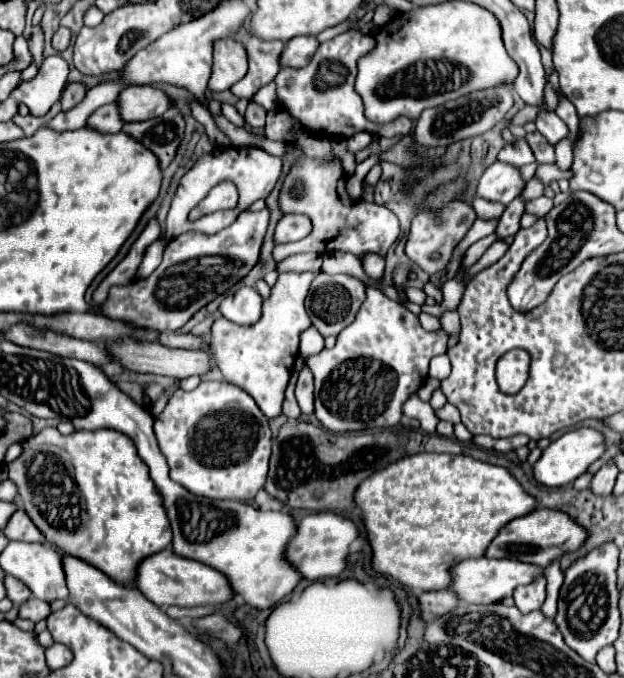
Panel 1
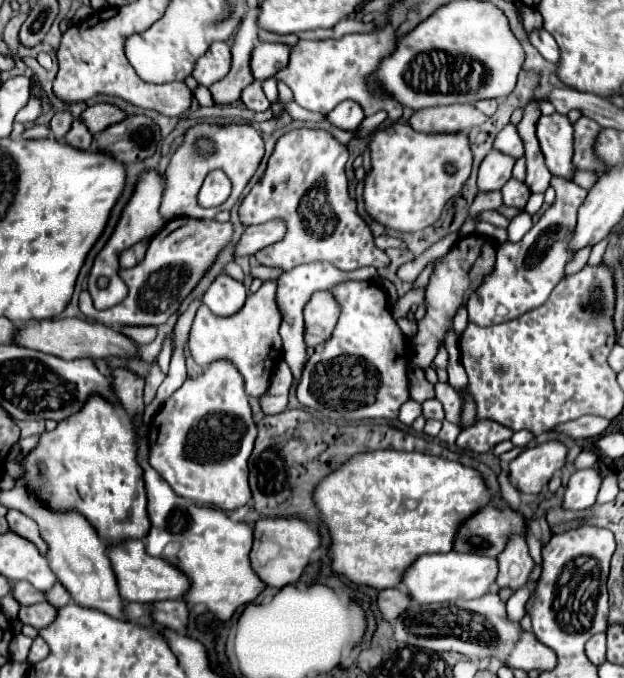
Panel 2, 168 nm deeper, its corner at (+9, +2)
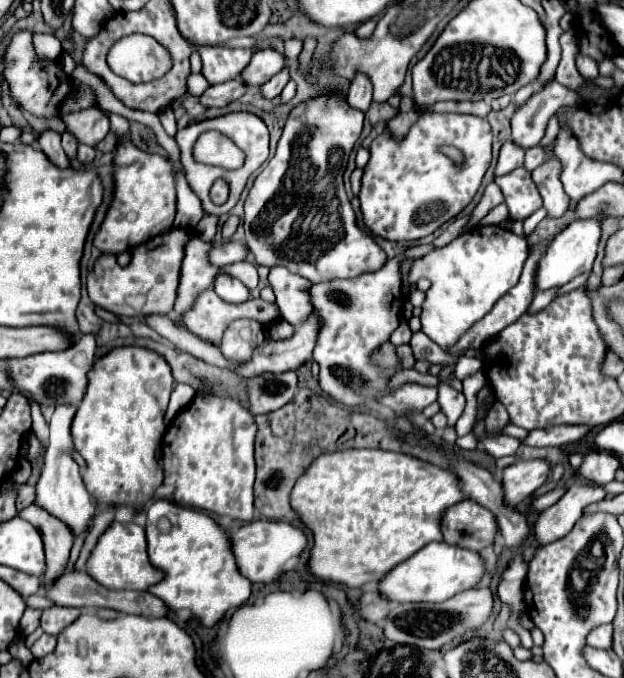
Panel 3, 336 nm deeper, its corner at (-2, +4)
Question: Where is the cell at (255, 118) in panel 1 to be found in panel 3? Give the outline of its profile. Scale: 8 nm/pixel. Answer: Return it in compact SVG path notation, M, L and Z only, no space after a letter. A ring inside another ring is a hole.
M281 70L279 74L275 74L269 82L265 82L261 86L261 96L267 100L273 100L281 94L281 90L285 88L285 84L289 82L289 70Z

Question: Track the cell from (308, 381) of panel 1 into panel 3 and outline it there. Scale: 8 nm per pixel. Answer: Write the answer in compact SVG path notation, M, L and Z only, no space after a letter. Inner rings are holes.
M271 268L269 284L277 296L277 304L281 308L283 320L289 324L303 324L307 316L313 312L311 308L311 282L303 280L297 274L291 274L287 268Z

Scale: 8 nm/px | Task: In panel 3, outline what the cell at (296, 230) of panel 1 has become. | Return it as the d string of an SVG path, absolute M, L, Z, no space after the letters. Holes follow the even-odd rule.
M215 242L209 260L215 266L225 266L225 264L233 264L233 262L243 262L247 258L247 244L245 242Z

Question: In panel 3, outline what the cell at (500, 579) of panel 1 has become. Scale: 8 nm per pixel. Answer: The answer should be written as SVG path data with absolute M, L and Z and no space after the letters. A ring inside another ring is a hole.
M431 542L409 560L395 566L395 572L389 572L379 582L379 592L391 602L443 602L459 592L477 588L483 576L485 560L477 552L455 548L445 542Z

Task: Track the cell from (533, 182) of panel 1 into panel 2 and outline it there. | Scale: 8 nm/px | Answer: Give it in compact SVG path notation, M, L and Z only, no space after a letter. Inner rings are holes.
M478 192L474 202L470 204L468 218L476 218L484 210L496 210L502 206L502 194L500 192Z

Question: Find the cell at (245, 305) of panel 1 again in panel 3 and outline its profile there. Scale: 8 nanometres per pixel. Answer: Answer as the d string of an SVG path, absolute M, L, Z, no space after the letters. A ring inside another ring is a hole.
M227 274L217 276L215 292L221 300L231 302L231 304L239 304L251 298L251 290L241 280L235 280L233 276L227 276Z

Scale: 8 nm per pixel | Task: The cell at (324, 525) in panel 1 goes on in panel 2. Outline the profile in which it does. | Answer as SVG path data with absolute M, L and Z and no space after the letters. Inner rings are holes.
M260 518L254 522L250 566L266 586L284 588L286 584L294 584L302 576L310 554L318 546L320 546L318 530L310 528L300 518Z

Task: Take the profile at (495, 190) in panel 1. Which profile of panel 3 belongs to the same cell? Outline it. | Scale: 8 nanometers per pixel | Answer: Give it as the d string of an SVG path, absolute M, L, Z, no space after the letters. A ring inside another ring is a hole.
M505 142L499 150L499 160L497 160L497 168L495 168L495 178L513 172L515 168L523 166L523 156L525 150L513 142Z

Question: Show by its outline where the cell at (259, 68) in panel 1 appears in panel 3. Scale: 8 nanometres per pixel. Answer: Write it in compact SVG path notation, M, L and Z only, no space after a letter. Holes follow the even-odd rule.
M239 78L223 82L223 84L215 84L209 86L207 92L201 96L201 104L205 106L227 106L233 100L239 100L243 94L247 92L247 86L243 86L243 82Z

